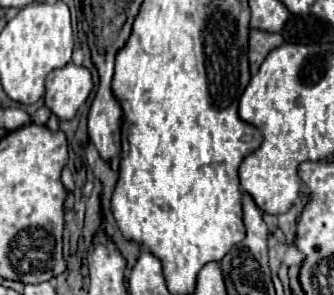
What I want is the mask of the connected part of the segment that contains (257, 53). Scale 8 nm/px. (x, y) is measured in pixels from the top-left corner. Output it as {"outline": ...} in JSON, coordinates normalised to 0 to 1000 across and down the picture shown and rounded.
{"outline":[[[754,98],[749,105],[749,166],[743,166],[743,200],[749,200],[749,241],[754,254],[772,247],[784,207],[796,200],[796,186],[826,166],[832,153],[844,153],[850,132],[838,112],[796,112],[778,98]]]}

